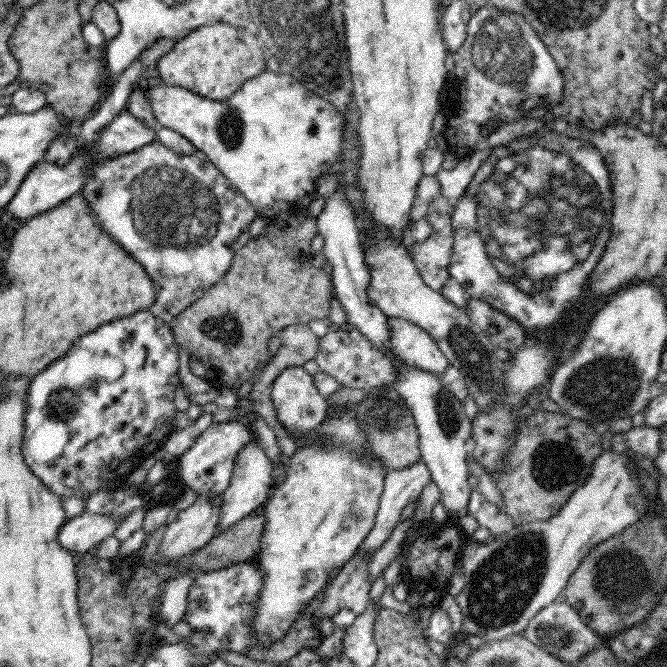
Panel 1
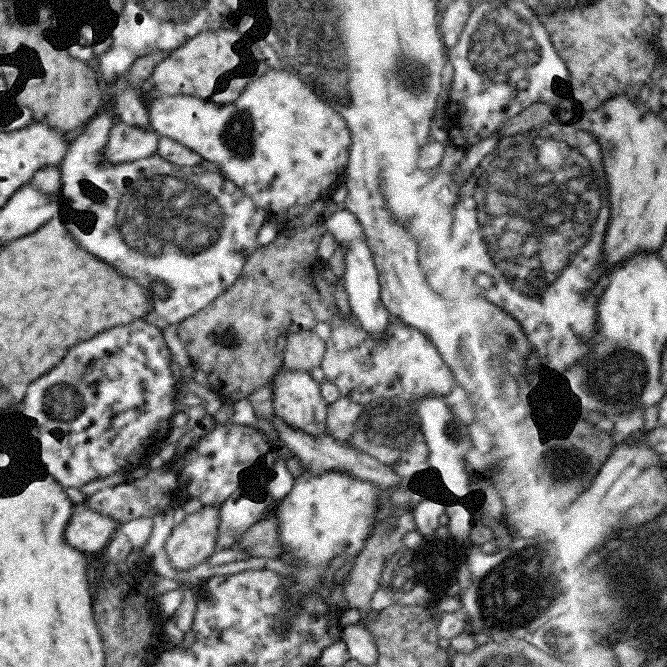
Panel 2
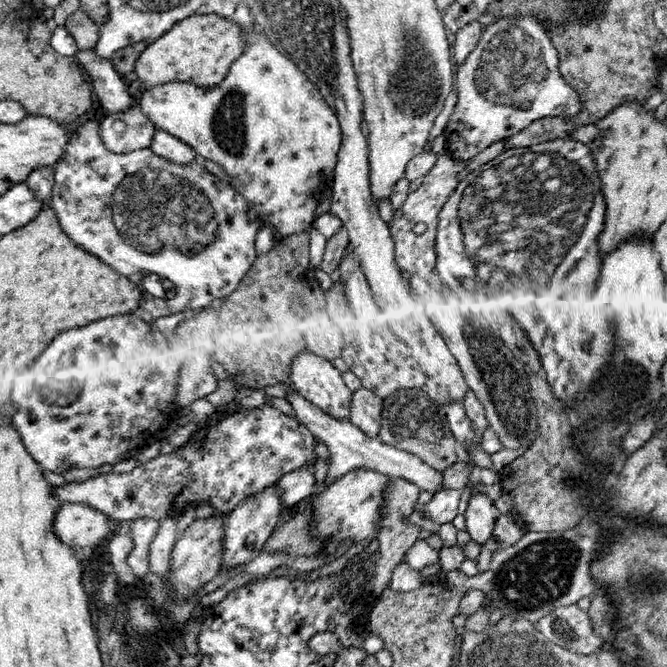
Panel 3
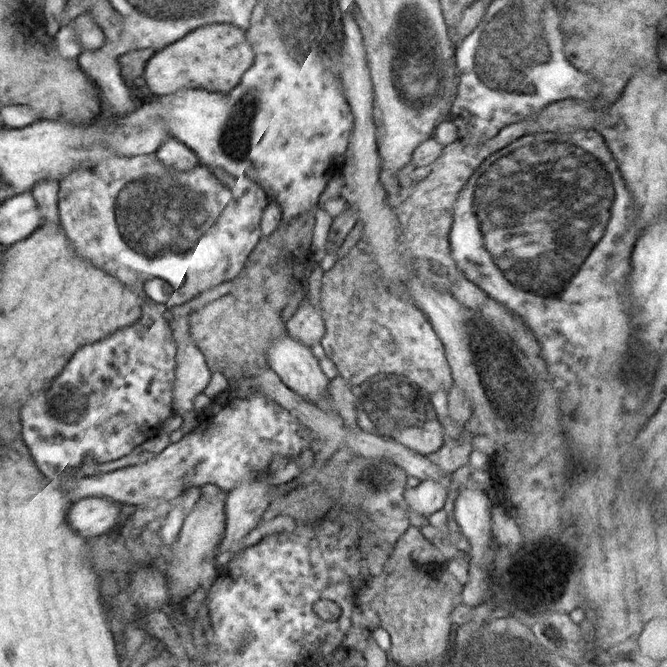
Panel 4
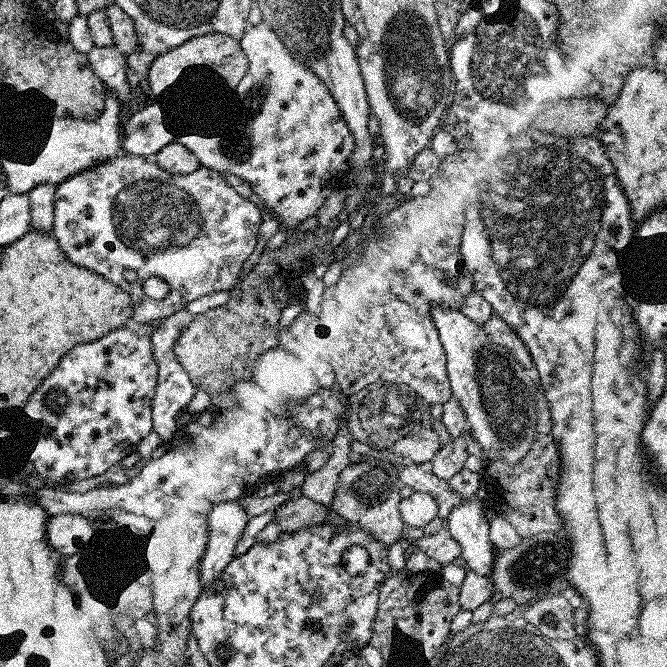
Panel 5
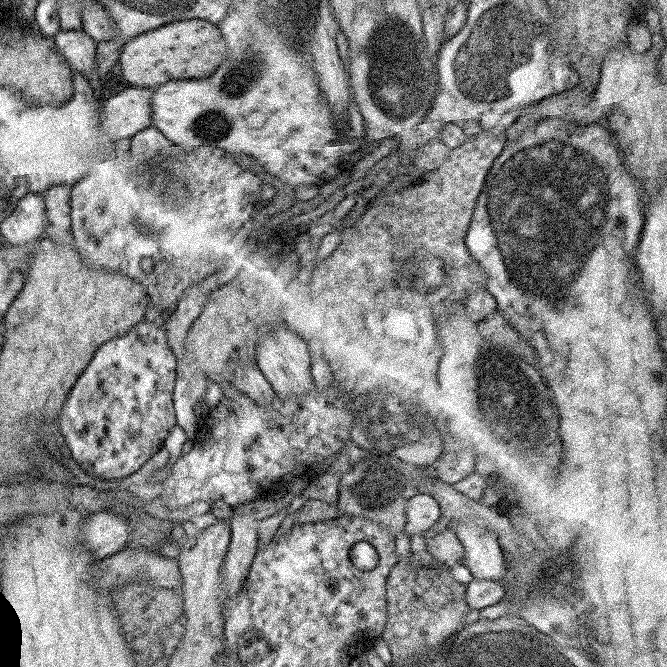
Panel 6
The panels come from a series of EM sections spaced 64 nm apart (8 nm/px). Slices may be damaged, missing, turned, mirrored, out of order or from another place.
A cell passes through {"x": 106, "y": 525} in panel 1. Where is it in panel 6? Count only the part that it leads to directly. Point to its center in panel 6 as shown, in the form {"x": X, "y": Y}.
{"x": 106, "y": 534}

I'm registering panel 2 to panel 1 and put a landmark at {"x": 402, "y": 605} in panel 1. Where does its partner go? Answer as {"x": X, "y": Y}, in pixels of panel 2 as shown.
{"x": 406, "y": 604}

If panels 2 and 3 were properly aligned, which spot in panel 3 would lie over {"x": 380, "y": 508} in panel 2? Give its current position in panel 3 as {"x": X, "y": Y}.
{"x": 403, "y": 499}

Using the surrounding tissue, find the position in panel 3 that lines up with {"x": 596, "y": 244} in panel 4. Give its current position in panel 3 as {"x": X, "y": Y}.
{"x": 569, "y": 251}

